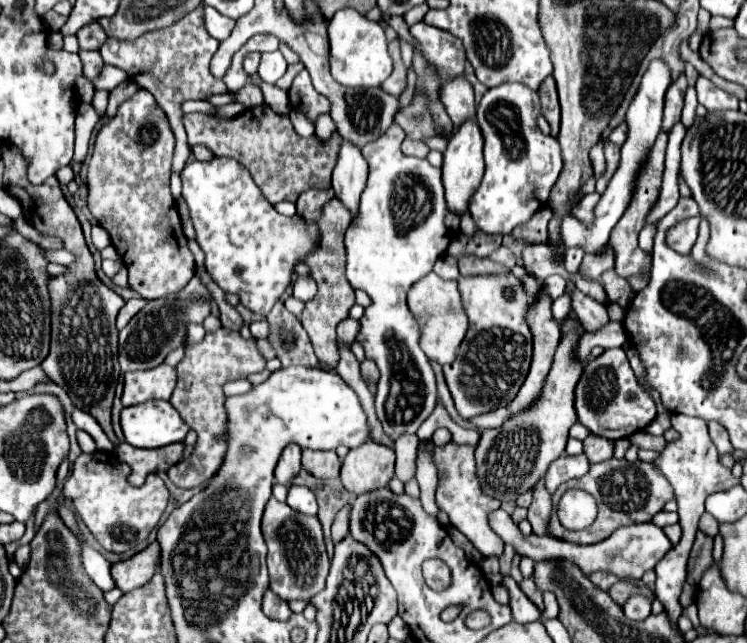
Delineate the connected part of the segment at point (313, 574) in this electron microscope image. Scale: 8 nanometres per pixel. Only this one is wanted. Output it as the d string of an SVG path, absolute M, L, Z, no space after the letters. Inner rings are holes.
M270 497L264 517L262 517L262 533L268 545L268 571L270 571L270 589L284 601L302 599L308 601L312 595L324 589L330 559L326 555L322 527L318 517L304 515L300 511L292 511L286 503Z

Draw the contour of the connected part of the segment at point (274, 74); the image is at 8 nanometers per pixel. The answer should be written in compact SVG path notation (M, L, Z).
M280 51L262 53L262 61L258 67L258 75L266 83L276 83L286 73L286 59Z

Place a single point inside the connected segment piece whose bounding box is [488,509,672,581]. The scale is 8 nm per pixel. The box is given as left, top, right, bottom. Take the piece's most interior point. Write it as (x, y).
(628, 553)

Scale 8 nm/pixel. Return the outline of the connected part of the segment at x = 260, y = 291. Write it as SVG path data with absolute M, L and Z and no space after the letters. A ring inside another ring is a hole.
M214 157L210 161L188 163L182 171L182 195L190 207L192 223L196 229L196 241L206 253L206 271L212 281L220 285L226 293L238 295L240 303L252 313L268 315L274 303L292 285L294 267L302 263L306 255L316 251L316 243L320 239L318 223L300 215L280 215L256 187L246 167L232 157Z

